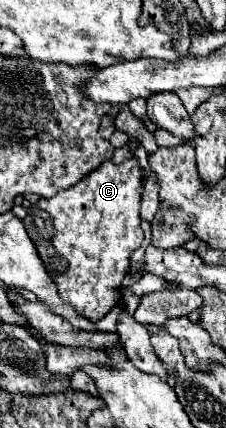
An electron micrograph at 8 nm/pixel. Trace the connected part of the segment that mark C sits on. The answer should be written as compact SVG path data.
M127 158L121 164L109 160L53 198L35 202L23 218L25 230L55 280L61 300L69 302L85 318L101 320L121 300L119 288L129 270L131 252L143 242L139 226L143 178L137 158Z

